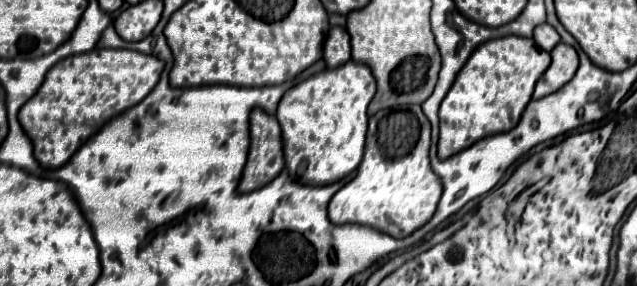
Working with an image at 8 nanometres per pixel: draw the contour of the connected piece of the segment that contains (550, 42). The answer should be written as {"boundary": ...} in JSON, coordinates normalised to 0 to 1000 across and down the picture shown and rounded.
{"boundary":[[[846,84],[843,98],[840,98],[840,112],[837,112],[837,140],[852,168],[852,175],[865,175],[881,133],[878,133],[878,119],[871,112],[871,98],[865,91],[865,84]]]}

